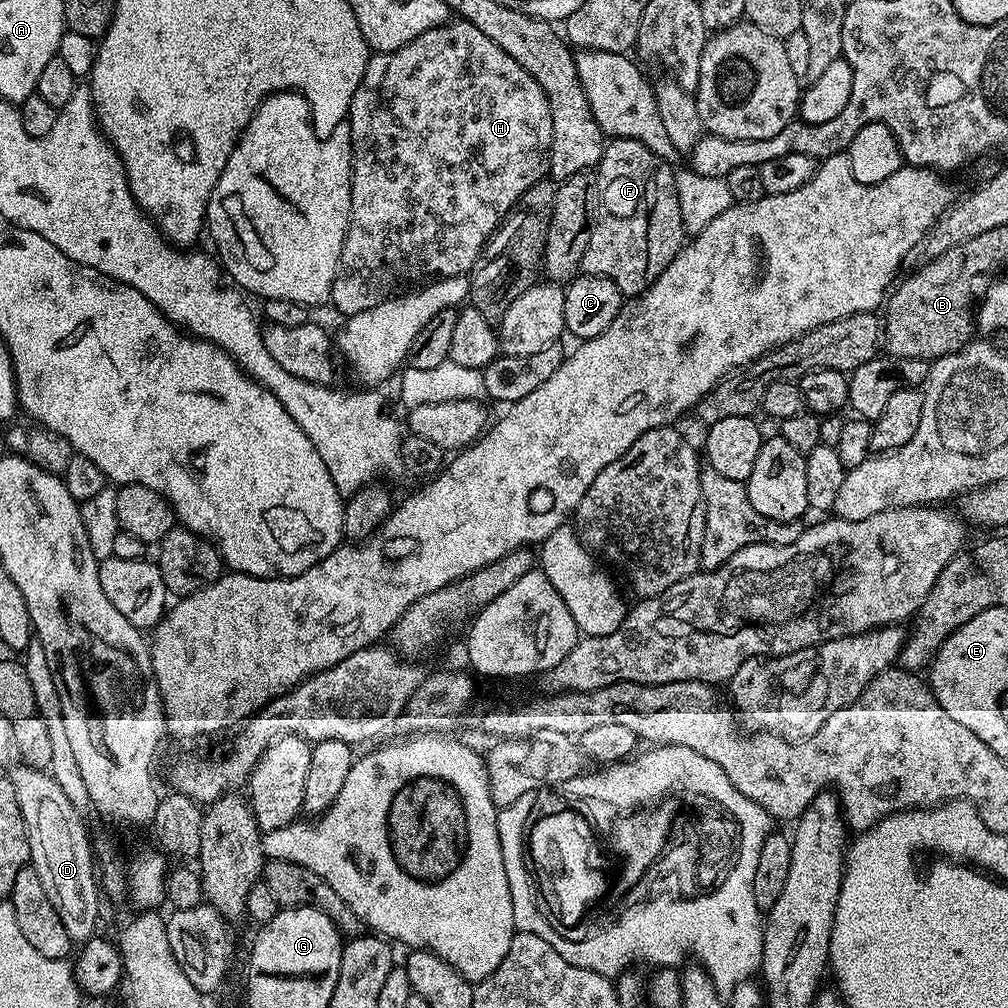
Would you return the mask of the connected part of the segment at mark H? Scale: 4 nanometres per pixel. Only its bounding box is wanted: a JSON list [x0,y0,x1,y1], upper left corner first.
[330,19,552,318]

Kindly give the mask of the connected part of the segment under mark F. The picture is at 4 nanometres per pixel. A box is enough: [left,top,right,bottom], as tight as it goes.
[580,139,686,297]

